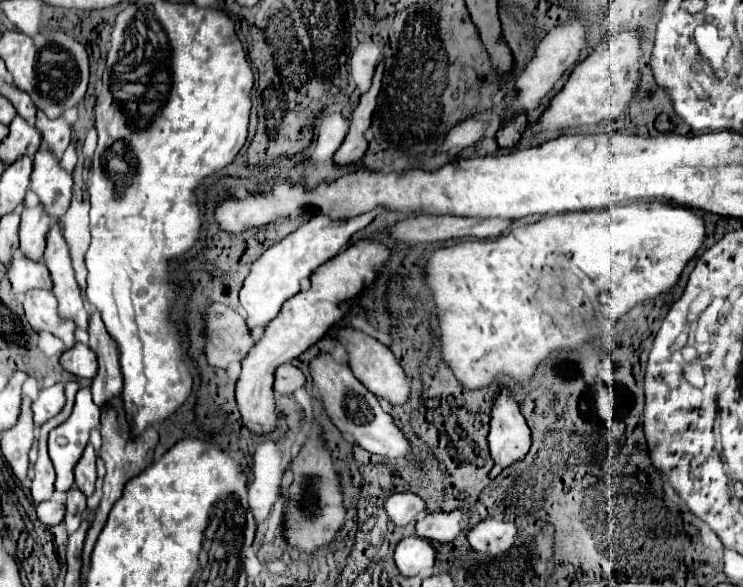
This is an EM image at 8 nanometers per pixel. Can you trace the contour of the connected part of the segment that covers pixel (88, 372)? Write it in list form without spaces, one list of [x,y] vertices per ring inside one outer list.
[[[76,343],[72,349],[64,351],[60,363],[66,371],[76,377],[94,377],[96,375],[96,353],[84,343]]]

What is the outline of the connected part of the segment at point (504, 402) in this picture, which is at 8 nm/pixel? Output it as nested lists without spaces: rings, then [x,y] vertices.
[[[502,389],[492,409],[490,435],[488,435],[490,455],[494,461],[492,477],[496,477],[500,471],[514,465],[516,461],[524,459],[524,455],[530,449],[530,443],[532,443],[530,427],[526,425],[520,407],[510,397],[510,393]]]

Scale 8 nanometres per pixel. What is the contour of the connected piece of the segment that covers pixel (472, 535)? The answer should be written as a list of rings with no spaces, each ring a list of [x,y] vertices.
[[[492,517],[476,523],[468,533],[466,539],[468,543],[478,551],[478,553],[488,553],[488,555],[500,555],[508,551],[514,541],[516,541],[516,527],[514,523],[508,521],[496,521]]]

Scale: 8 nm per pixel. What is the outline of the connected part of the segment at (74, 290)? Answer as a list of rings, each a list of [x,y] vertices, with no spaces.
[[[54,225],[48,233],[48,245],[44,251],[44,263],[52,275],[54,295],[58,299],[58,315],[60,319],[74,321],[76,327],[88,327],[88,313],[84,309],[80,287],[74,279],[74,269],[68,255],[68,243],[58,225]]]

